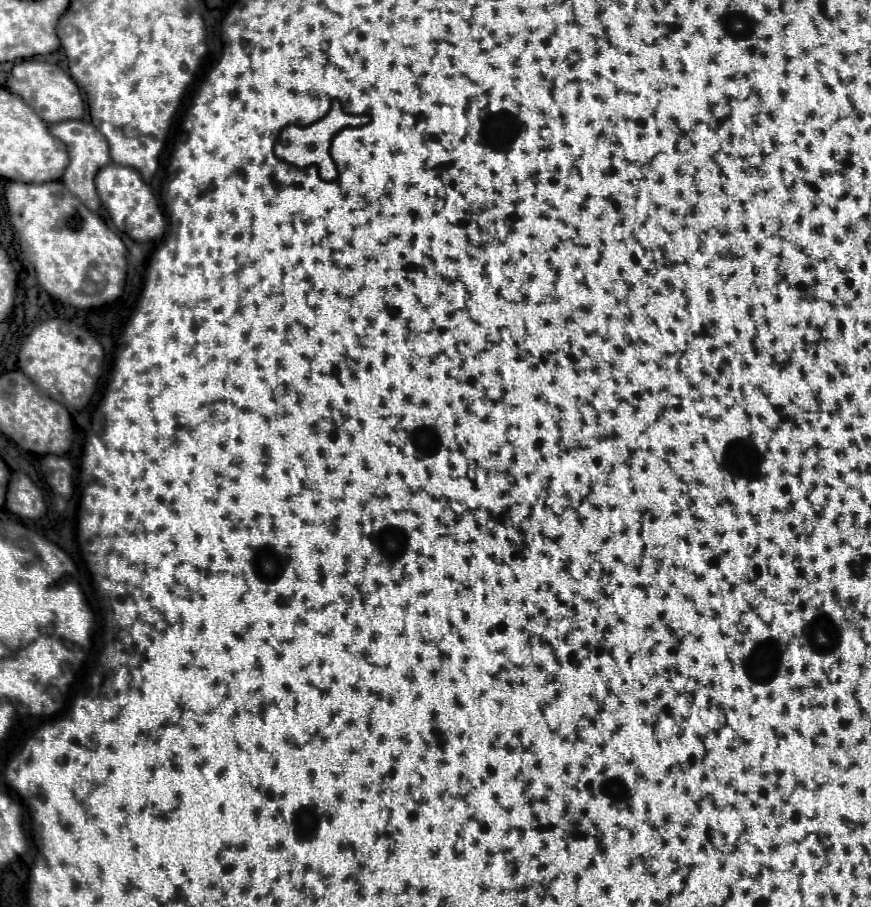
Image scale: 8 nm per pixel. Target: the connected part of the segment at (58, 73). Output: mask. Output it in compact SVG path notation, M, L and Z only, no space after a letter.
M38 59L18 61L10 73L6 87L12 93L20 95L46 123L60 123L60 121L84 117L84 101L82 101L78 85L74 83L74 79L68 73L64 73L54 63L38 61Z

